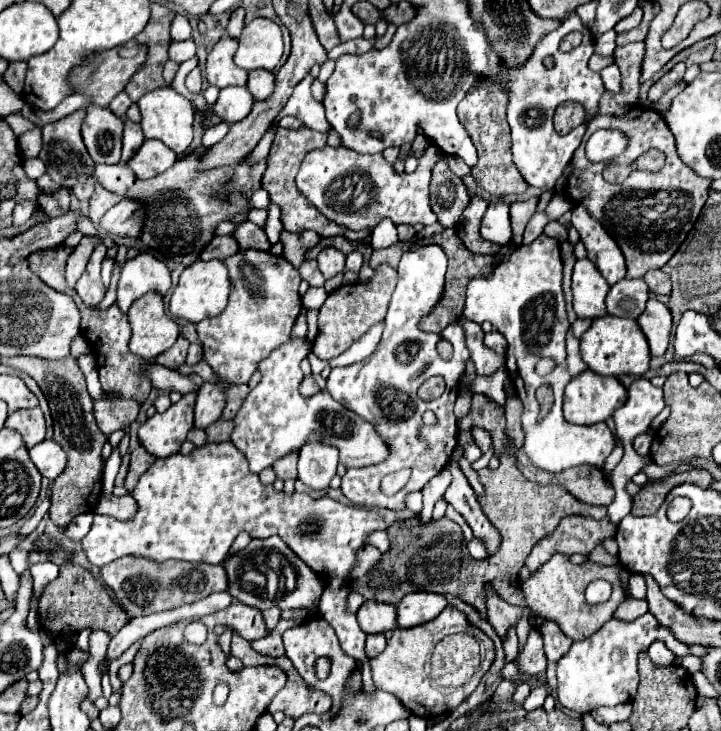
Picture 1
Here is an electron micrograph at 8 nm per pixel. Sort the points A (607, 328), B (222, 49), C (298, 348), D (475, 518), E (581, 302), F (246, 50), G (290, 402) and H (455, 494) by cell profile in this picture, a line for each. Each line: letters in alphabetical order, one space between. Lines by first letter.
A
B
C G
D H
E
F

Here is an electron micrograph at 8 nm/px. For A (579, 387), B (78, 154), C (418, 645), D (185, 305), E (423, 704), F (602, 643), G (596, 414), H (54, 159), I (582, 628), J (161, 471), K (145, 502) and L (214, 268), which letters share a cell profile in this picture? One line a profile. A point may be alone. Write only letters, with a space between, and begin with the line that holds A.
A G
B H
C E
D L
F
I
J K

